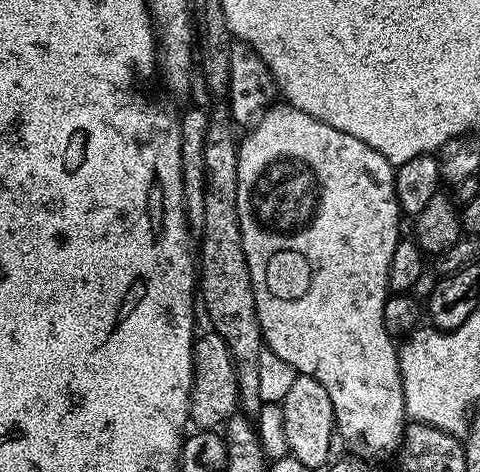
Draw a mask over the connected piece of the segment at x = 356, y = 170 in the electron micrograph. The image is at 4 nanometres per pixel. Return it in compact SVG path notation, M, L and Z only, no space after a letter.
M290 105L279 106L269 107L244 134L248 135L238 140L237 221L241 225L241 245L245 249L245 261L249 265L263 342L266 350L277 353L277 357L281 357L281 361L289 364L295 372L313 377L313 381L321 381L321 385L325 385L329 401L333 401L338 434L344 440L356 439L367 451L384 451L385 454L394 456L400 450L405 424L408 422L397 343L383 324L385 301L389 294L389 261L393 261L393 249L397 249L401 238L401 212L395 188L396 168L385 157L381 157L377 149L365 145L365 141L357 141L357 137L349 137L349 133L341 133L341 129L333 129L333 125L325 125L309 117L309 113L301 109Z

